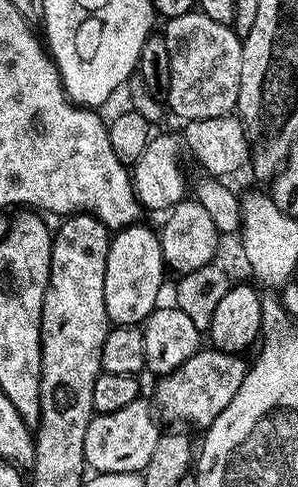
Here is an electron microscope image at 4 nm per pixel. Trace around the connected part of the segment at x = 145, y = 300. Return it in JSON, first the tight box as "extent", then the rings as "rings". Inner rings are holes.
{"extent":[104,224,166,326],"rings":[[[133,224],[117,230],[111,235],[106,256],[106,288],[104,299],[106,300],[106,316],[112,326],[140,326],[161,301],[160,289],[164,286],[164,274],[166,267],[162,248],[160,247],[160,235],[155,229],[148,226]]]}

